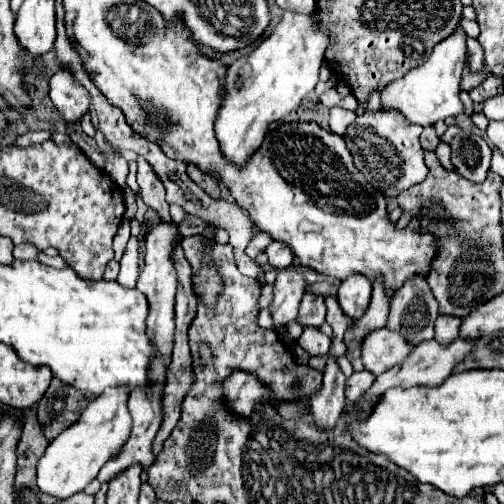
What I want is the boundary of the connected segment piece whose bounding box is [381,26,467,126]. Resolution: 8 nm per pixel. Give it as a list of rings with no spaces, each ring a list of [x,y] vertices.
[[[461,26],[455,28],[455,32],[447,36],[447,40],[441,40],[433,48],[425,64],[421,64],[419,68],[411,68],[403,78],[385,86],[381,96],[381,102],[383,102],[381,108],[395,108],[401,114],[405,114],[409,122],[415,122],[421,126],[431,126],[439,120],[445,120],[447,116],[461,114],[465,110],[463,102],[459,100],[459,82],[461,82],[463,68],[467,64],[465,40],[467,40],[465,30]]]

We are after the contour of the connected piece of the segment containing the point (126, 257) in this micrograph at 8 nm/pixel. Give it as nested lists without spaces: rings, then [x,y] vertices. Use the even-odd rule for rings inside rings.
[[[131,236],[121,258],[121,272],[117,276],[117,282],[123,284],[125,288],[135,288],[137,276],[139,276],[139,240],[137,236]]]

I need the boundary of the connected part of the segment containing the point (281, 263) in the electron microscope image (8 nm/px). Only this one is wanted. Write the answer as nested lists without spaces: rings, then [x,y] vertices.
[[[271,242],[265,252],[269,256],[269,264],[275,270],[283,270],[283,268],[291,266],[293,258],[295,258],[293,252],[291,252],[291,248],[287,248],[287,244],[283,244],[283,242]]]

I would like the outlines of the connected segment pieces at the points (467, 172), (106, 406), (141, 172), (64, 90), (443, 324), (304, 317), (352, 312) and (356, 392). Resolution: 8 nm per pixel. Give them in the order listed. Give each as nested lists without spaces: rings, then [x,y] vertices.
[[[459,134],[451,142],[451,160],[455,170],[471,182],[483,182],[491,166],[491,146],[479,134]]]
[[[107,388],[107,392],[89,402],[81,418],[71,428],[67,428],[47,446],[37,464],[37,488],[43,494],[67,500],[73,494],[83,492],[85,486],[99,474],[103,464],[119,452],[131,432],[127,396],[129,392],[125,388]]]
[[[139,158],[137,160],[139,170],[137,170],[137,182],[141,188],[141,198],[147,206],[155,208],[161,216],[161,220],[169,222],[169,204],[165,202],[165,188],[163,182],[155,176],[155,170],[151,168],[151,164],[147,164],[147,160]]]
[[[59,68],[53,74],[49,86],[49,96],[65,120],[75,122],[89,110],[87,90],[75,80],[75,76],[71,76],[71,72],[67,72],[67,68]]]
[[[439,316],[435,322],[435,340],[439,344],[451,344],[459,336],[459,316]]]
[[[307,292],[303,296],[297,320],[303,326],[321,326],[325,322],[325,296]]]
[[[349,276],[347,280],[343,280],[339,284],[339,304],[343,308],[343,312],[357,320],[363,316],[363,312],[369,306],[369,298],[371,298],[371,280],[367,280],[367,276]]]
[[[361,370],[361,372],[353,372],[353,376],[347,378],[347,398],[355,402],[371,388],[371,384],[375,382],[375,374],[373,372],[367,372],[367,370]]]

